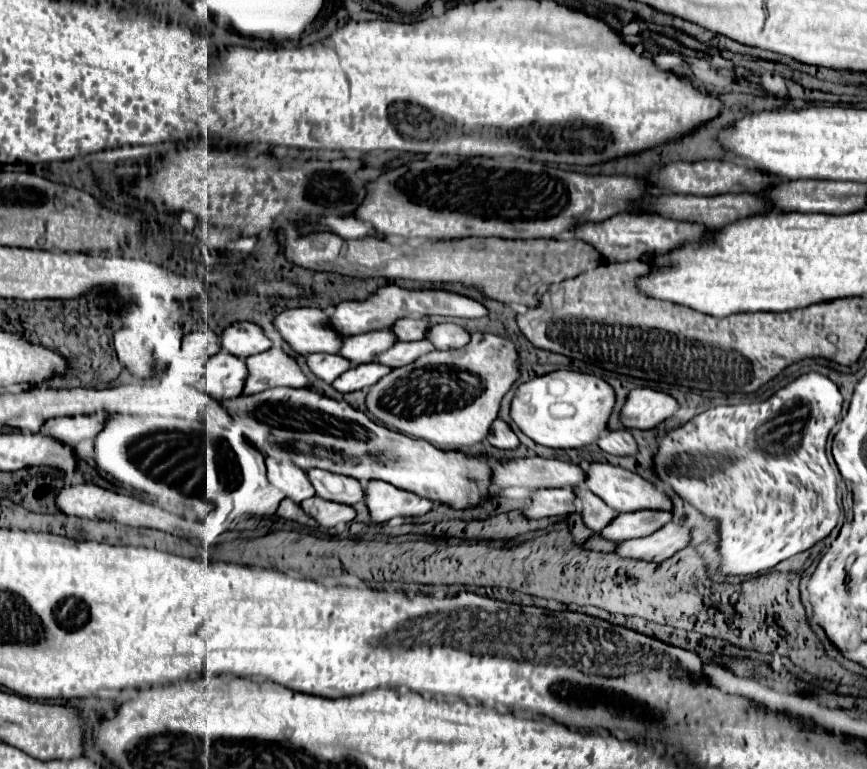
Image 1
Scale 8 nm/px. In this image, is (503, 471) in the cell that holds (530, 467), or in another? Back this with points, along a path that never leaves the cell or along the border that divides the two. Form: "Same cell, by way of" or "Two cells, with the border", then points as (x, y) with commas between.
Same cell, by way of (516, 470)

